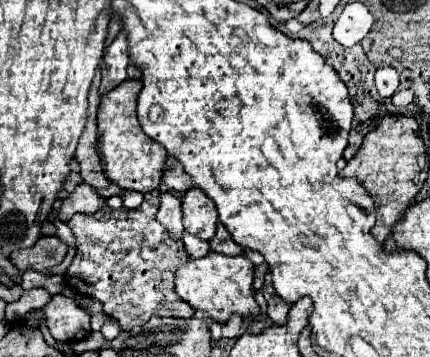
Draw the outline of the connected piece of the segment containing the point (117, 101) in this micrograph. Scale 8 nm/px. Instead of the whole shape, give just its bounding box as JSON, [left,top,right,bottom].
[96,80,166,192]

